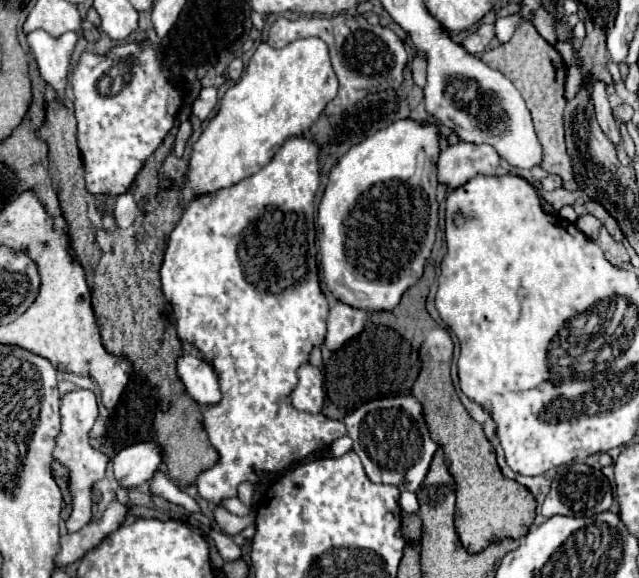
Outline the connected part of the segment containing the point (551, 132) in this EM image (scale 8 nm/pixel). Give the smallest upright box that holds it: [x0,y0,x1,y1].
[481,20,577,192]

